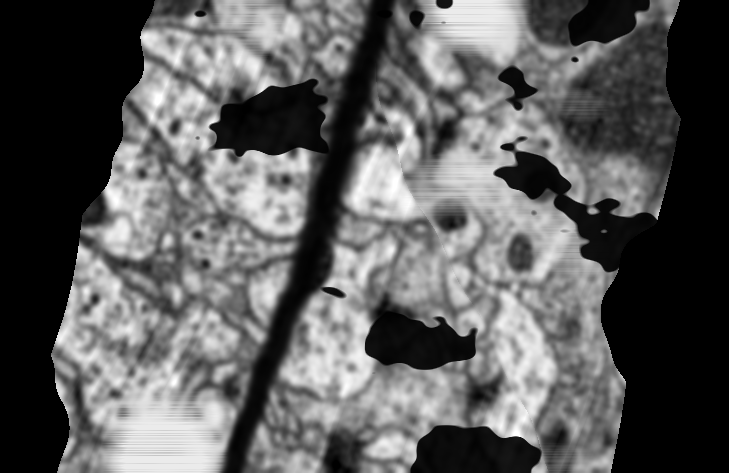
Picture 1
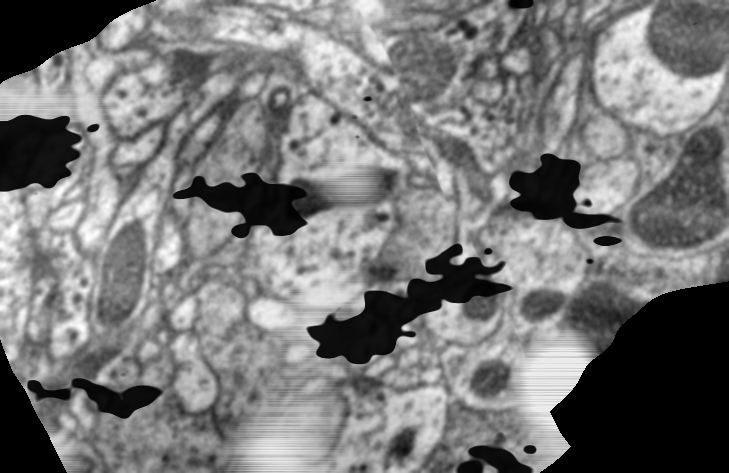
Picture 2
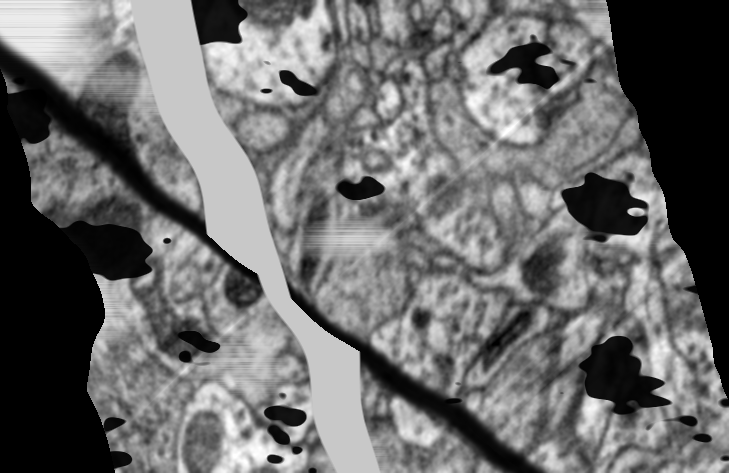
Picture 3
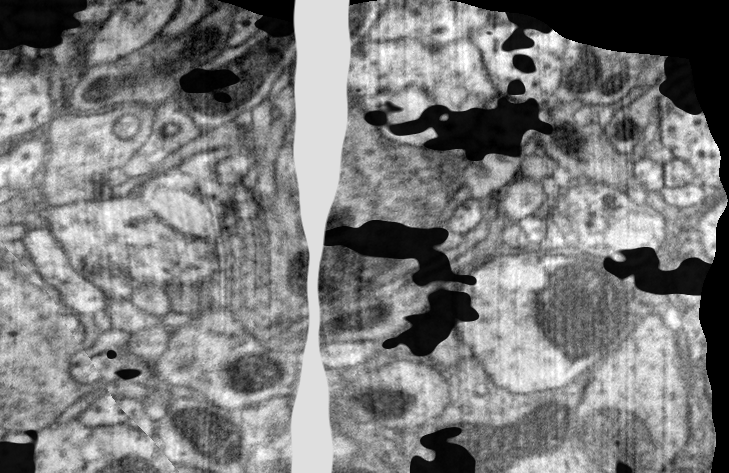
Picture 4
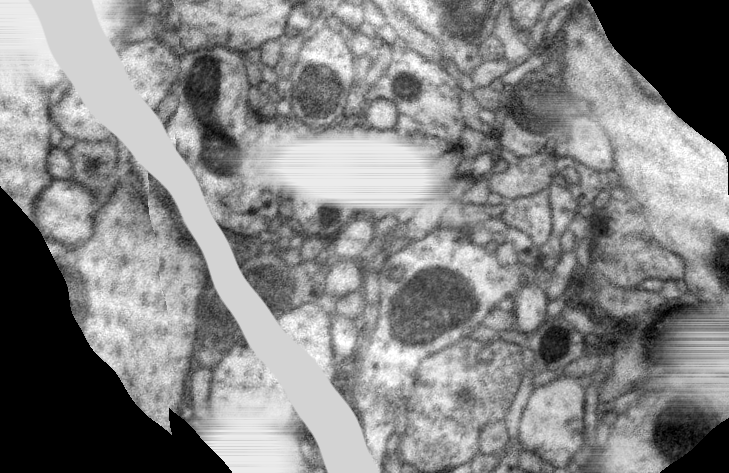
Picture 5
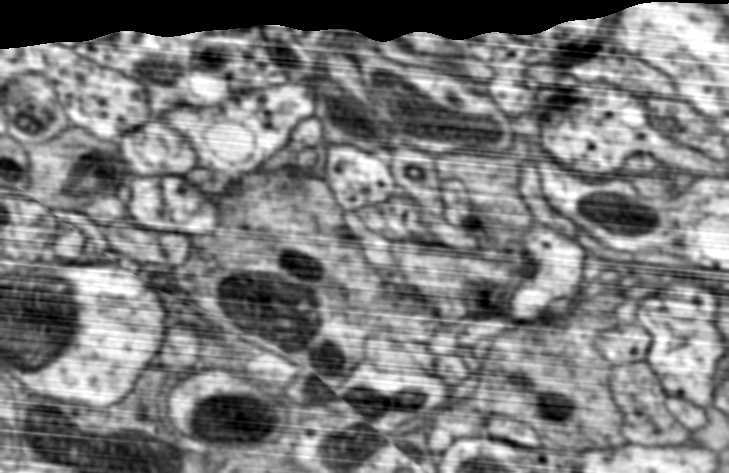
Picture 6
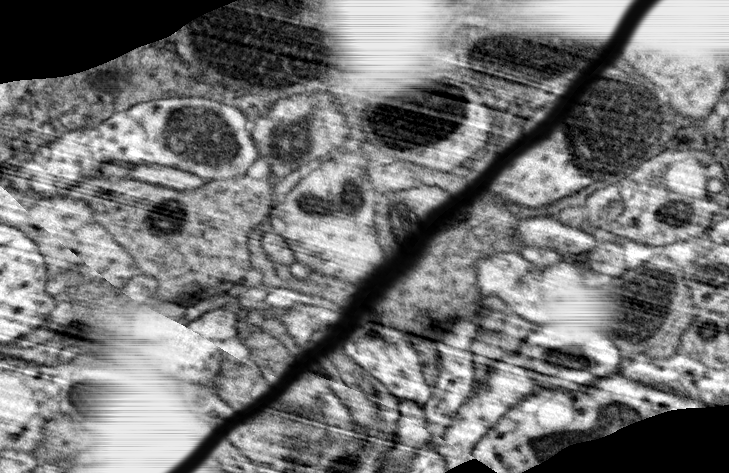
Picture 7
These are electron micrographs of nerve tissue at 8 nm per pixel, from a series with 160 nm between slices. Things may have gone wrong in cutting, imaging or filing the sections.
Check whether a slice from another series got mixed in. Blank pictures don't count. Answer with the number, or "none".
5

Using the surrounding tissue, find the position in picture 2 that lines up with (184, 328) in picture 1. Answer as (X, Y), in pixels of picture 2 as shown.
(233, 76)

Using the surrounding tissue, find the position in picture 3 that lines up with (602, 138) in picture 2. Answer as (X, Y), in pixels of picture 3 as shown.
(255, 110)

